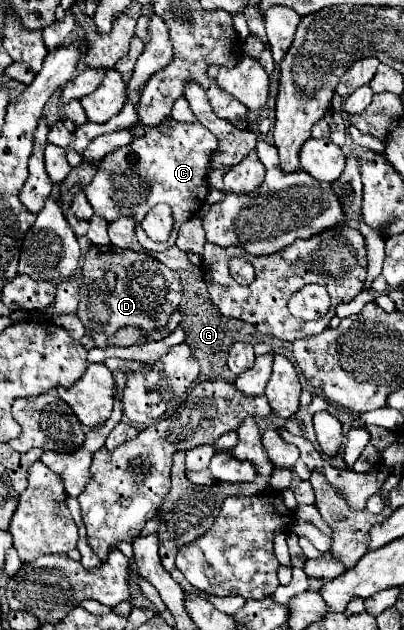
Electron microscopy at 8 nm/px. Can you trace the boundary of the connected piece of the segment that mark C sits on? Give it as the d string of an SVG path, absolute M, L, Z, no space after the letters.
M166 117L162 127L152 127L144 137L106 155L92 183L84 187L84 195L96 215L106 221L116 221L120 215L132 215L136 219L136 229L142 229L140 221L154 205L166 203L172 207L174 229L178 231L178 227L186 219L194 217L206 203L210 189L208 159L216 147L216 137L210 131L204 131L200 123L186 125Z

